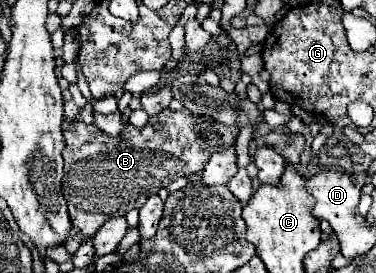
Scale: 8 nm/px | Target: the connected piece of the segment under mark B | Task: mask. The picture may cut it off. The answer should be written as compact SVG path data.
M186 108L180 112L162 110L160 114L150 116L144 128L134 128L128 124L118 136L104 134L94 124L84 124L80 118L64 120L62 128L66 138L66 148L62 152L62 194L66 198L68 216L72 222L72 232L62 244L72 240L76 234L82 234L80 242L86 242L106 220L124 216L134 208L142 208L148 200L148 190L166 188L172 180L202 170L212 152L224 150L224 146L228 146L238 134L236 126L216 124L218 136L212 136L208 130L208 138L222 138L224 144L204 144L198 140L200 126L196 116Z

